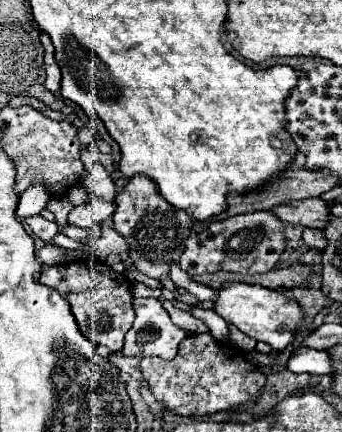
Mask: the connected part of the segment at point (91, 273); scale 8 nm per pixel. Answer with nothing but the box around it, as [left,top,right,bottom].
[39,261,135,353]

